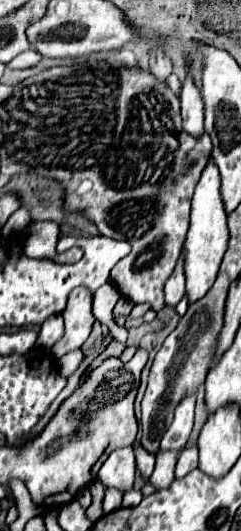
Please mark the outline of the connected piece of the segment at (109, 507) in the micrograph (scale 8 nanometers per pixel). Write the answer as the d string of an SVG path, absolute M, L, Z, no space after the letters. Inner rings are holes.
M107 488L103 499L104 514L117 510L121 507L124 492L115 488Z

